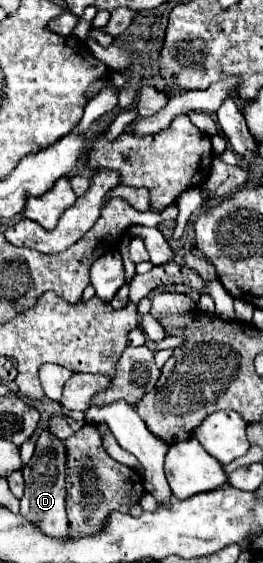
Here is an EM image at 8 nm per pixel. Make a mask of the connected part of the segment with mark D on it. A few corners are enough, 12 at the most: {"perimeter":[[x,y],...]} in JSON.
{"perimeter":[[44,428],[20,512],[68,536],[66,446]]}

